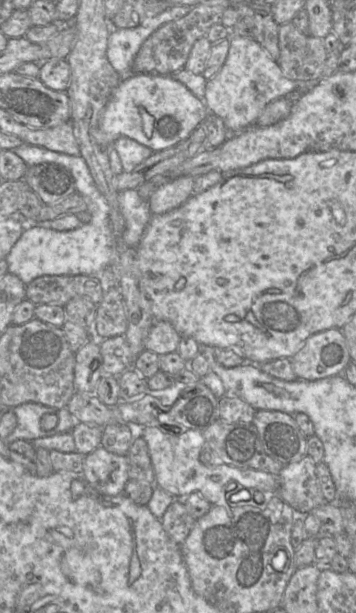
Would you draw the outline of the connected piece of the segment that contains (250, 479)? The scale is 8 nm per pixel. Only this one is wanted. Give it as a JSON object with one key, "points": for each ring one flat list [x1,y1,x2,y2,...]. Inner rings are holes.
{"points":[[145,426,136,430,148,446,151,462,155,473,155,486,158,486,174,496,185,498,191,493,200,493,212,505,218,506,253,506,257,504,253,499,253,492,267,491,277,493,279,488,278,476,255,469,239,469,228,464,206,466,200,461,200,453,205,443,203,434,192,429,169,429,164,427],[239,489,247,489,251,499,230,503,229,495,237,493]]}

